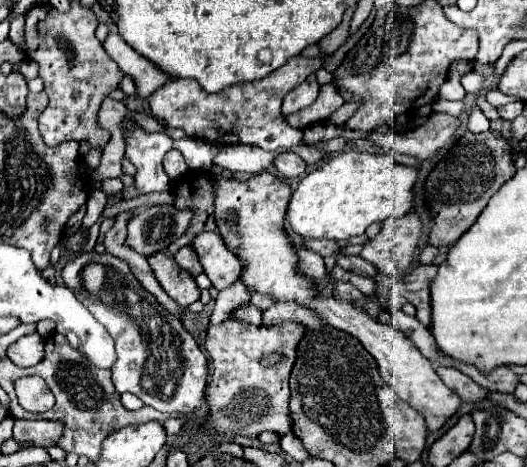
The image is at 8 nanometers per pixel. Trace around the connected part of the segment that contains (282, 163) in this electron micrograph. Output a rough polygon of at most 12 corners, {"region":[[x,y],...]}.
{"region":[[287,152],[275,158],[279,176],[297,178],[305,164],[297,154]]}

